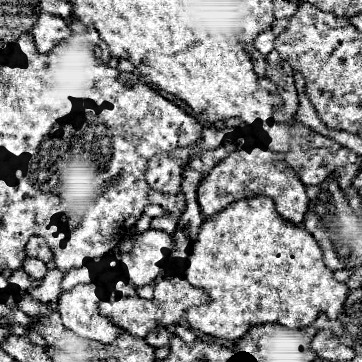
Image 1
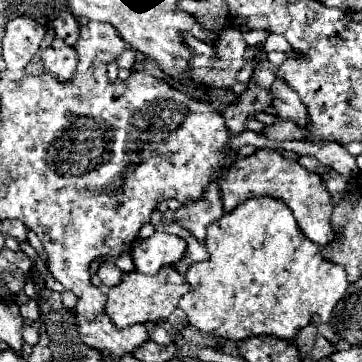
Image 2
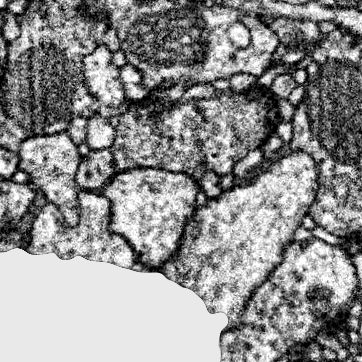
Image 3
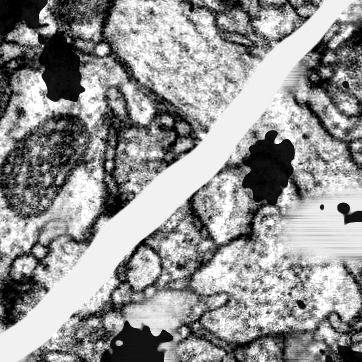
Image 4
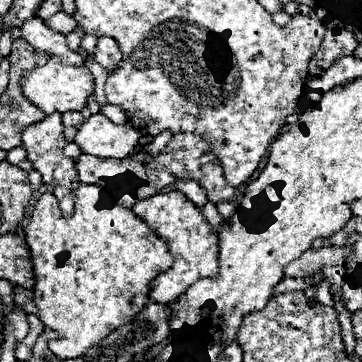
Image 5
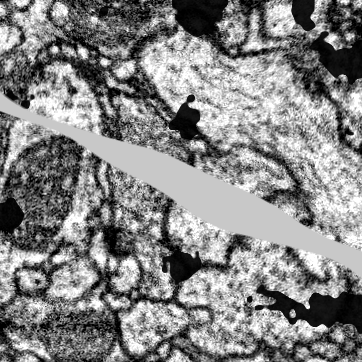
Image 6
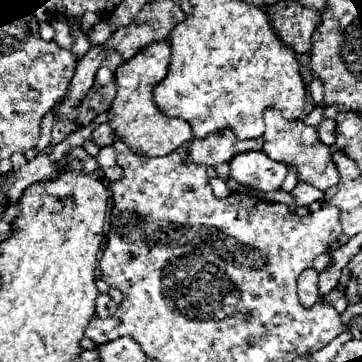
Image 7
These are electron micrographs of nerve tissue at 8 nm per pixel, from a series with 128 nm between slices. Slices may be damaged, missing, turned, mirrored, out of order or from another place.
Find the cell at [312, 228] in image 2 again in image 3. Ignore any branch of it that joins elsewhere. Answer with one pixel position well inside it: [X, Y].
[148, 207]

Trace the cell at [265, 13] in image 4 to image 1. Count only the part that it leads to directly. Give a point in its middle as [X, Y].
[265, 42]

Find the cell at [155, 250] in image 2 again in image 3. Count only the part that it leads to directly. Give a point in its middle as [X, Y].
[99, 135]

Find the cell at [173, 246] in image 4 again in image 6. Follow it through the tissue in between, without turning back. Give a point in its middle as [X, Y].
[142, 188]

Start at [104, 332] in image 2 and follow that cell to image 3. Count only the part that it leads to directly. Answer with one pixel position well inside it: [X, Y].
[100, 76]

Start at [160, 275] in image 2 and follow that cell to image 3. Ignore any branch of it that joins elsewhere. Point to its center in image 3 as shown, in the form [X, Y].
[52, 161]

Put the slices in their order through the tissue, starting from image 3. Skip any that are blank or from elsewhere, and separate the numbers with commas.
3, 6, 4, 5, 1, 7, 2

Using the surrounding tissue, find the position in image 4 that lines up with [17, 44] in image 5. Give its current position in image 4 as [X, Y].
[51, 351]

